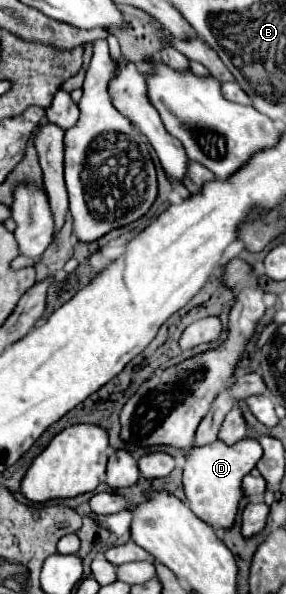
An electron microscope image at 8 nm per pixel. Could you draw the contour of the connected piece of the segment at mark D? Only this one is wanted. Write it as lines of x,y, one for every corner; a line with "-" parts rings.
242,438
228,446
226,442
212,442
208,446
190,446
184,458
184,492
192,512
204,522
220,528
230,528
236,518
238,502
242,498
242,478
262,458
262,446
258,438

